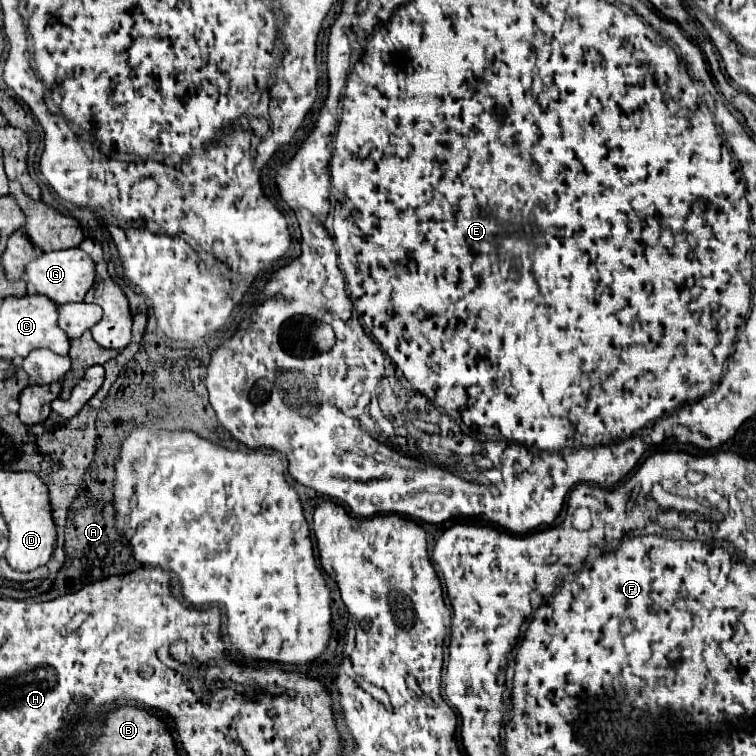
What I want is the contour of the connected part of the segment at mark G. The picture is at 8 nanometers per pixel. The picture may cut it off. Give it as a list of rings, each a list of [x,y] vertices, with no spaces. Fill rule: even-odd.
[[[80,248],[46,252],[46,254],[34,258],[30,264],[26,264],[26,268],[24,268],[24,280],[26,280],[28,288],[30,288],[30,292],[42,294],[42,296],[50,298],[56,304],[82,302],[86,290],[90,290],[90,286],[94,282],[94,262]]]

